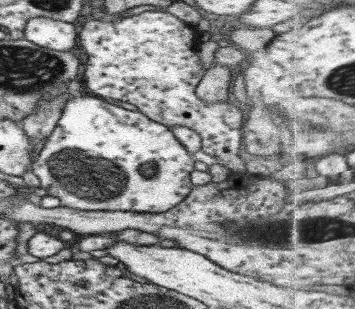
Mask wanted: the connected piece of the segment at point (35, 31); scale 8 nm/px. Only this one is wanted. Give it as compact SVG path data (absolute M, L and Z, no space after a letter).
M45 16L27 18L22 28L24 40L55 51L72 51L76 36L72 23Z

